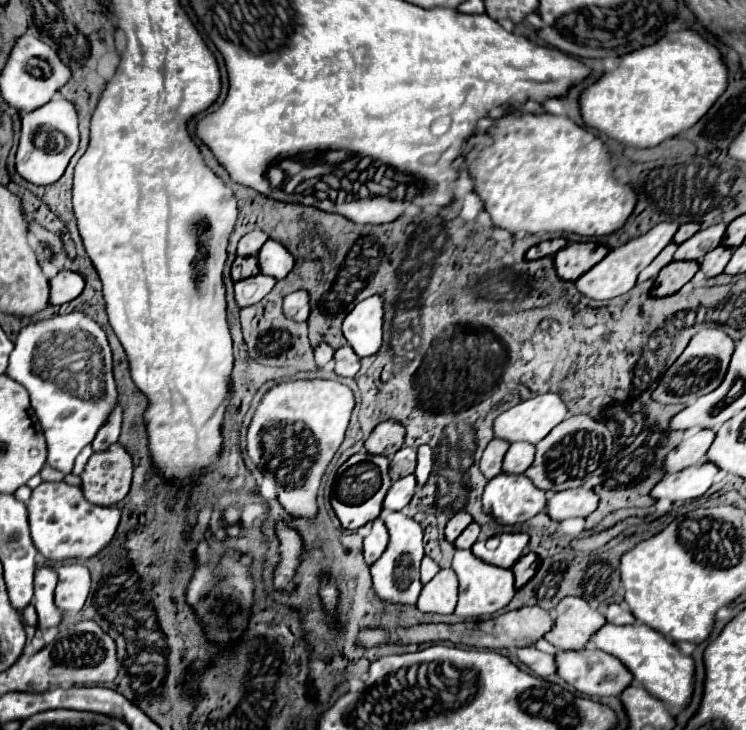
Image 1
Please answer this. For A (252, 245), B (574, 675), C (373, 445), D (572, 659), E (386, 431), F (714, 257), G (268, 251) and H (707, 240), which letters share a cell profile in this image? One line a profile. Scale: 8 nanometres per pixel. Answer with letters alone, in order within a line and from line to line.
A
B D
C E
F
G
H

